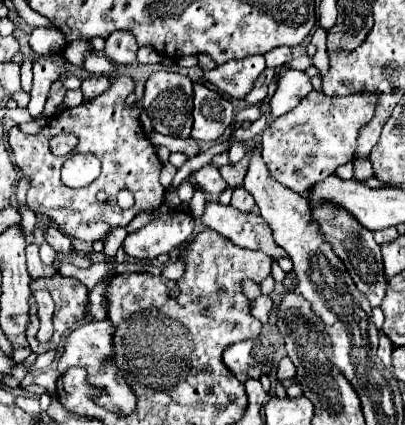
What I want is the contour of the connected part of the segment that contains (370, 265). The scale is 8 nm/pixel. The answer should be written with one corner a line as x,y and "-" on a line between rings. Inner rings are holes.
333,202
321,204
321,206
311,206
311,214
313,214
313,222
319,224
319,230
325,238
325,242
331,244
333,252
347,266
347,272
353,278
353,282
357,284
357,288
369,298
371,306
379,306
385,296
387,280
385,280
385,272
383,272
381,246
375,242
373,232
365,230
365,226
361,226
351,214
347,214
345,208
335,206

